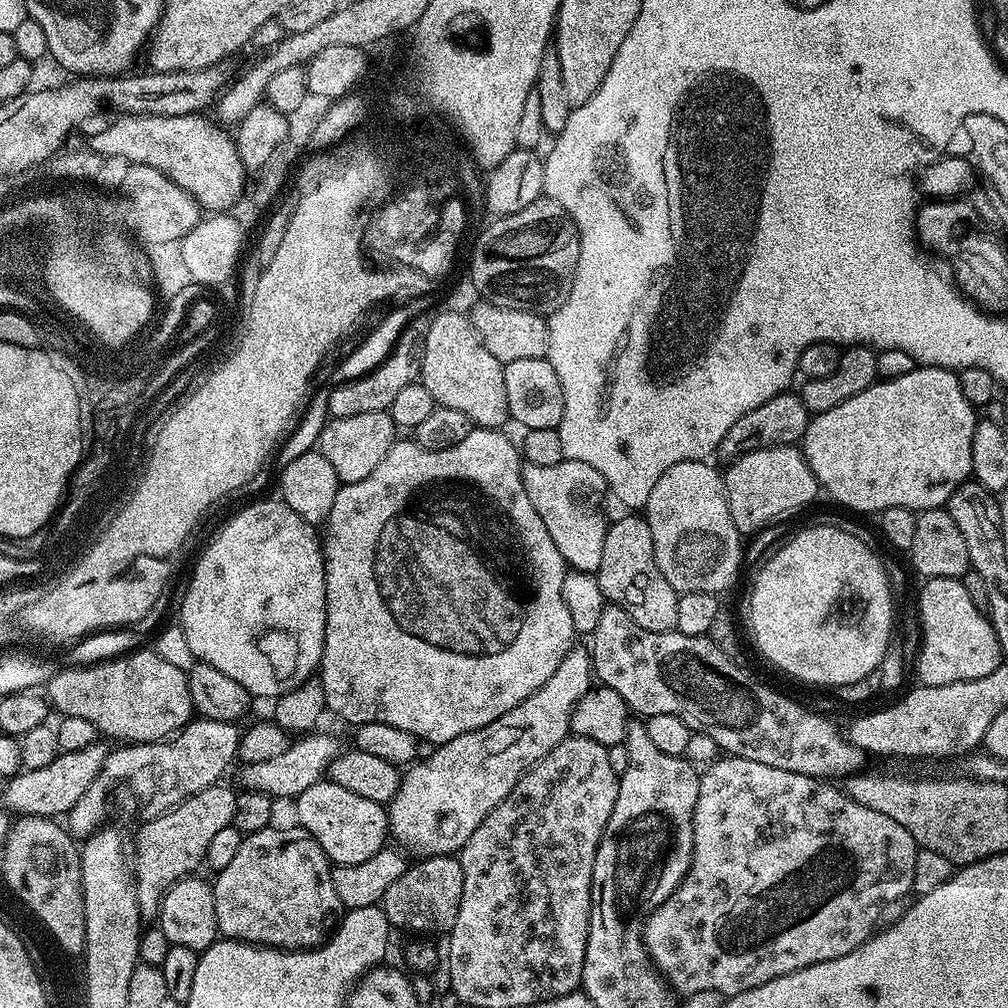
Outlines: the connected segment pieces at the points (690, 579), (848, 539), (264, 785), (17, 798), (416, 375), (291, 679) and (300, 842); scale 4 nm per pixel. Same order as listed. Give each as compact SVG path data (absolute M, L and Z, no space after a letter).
M703 460L678 462L658 478L654 490L650 490L650 498L646 505L646 519L650 526L650 534L654 538L654 558L658 562L658 570L676 593L681 592L715 592L724 591L736 580L742 568L742 533L734 526L734 518L730 518L730 506L726 502L724 477L721 469L711 468L711 463Z
M820 524L817 528L804 528L800 533L785 540L778 551L767 560L755 573L756 581L752 584L752 601L748 604L748 616L752 619L752 636L756 639L756 648L776 668L805 680L808 684L832 684L839 686L858 682L858 678L866 678L878 662L886 654L892 636L892 588L888 585L888 572L884 564L855 536L852 532L843 532L840 528L831 528L828 524Z
M317 731L315 734L304 734L293 739L283 754L277 754L267 762L244 764L240 772L239 787L244 790L258 790L267 796L279 798L289 796L295 798L310 786L317 784L327 773L337 756L342 751L342 745L328 732Z
M97 742L86 746L86 750L61 752L50 762L50 766L41 766L39 770L21 771L7 781L4 788L3 807L9 813L20 816L46 816L49 818L63 817L90 790L90 786L98 777L109 754L107 747Z
M409 326L404 329L404 331L401 333L400 337L396 340L396 344L392 348L392 352L389 353L389 355L385 358L384 361L380 363L377 368L374 369L372 372L367 372L365 376L359 376L358 378L354 378L350 382L342 382L341 384L335 385L331 390L333 391L332 393L329 394L328 396L328 416L331 417L333 420L337 420L338 418L350 418L352 417L353 414L374 414L375 412L387 412L388 408L392 405L394 402L394 397L404 387L410 386L411 384L417 383L420 379L420 367L422 366L422 354L424 353L424 337L421 335L421 333L418 331L417 333L415 332L415 327Z
M279 498L260 500L257 504L248 504L241 512L236 512L220 528L220 533L209 542L192 572L192 581L184 592L184 601L180 604L178 623L186 634L186 642L190 650L194 650L197 661L201 664L214 666L214 670L222 670L229 678L234 678L238 686L248 691L249 697L269 696L275 698L292 692L306 681L317 675L322 650L324 649L324 635L326 634L326 578L324 577L324 553L322 540L317 529L307 524L290 506Z
M269 826L247 833L242 846L238 846L238 854L234 854L234 859L222 871L215 873L211 886L217 933L230 940L244 940L248 944L262 944L266 948L318 948L335 929L342 908L332 881L333 865L322 846L318 846L307 830L299 826L276 827Z

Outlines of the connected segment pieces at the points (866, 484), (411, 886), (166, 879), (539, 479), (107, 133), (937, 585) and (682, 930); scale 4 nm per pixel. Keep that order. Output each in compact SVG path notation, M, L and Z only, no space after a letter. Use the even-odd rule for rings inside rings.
M917 366L914 370L910 370L910 374L902 374L902 378L877 379L875 384L862 390L862 394L854 394L854 398L846 398L846 402L842 402L842 406L834 406L834 410L815 413L806 426L802 451L814 478L820 483L821 489L825 493L829 492L838 503L845 504L846 507L853 508L856 512L878 514L890 506L902 506L911 508L913 512L919 514L925 512L927 508L945 507L954 494L954 490L958 490L958 486L962 486L971 477L971 451L974 447L974 430L977 419L977 409L973 408L972 403L966 398L960 377L953 369Z
M455 855L425 856L417 859L390 890L386 890L382 907L389 925L412 934L447 934L458 918L458 906L462 906L462 866Z
M220 782L211 784L168 812L145 819L145 824L137 830L136 840L134 836L134 875L141 917L155 917L159 913L164 891L175 880L193 875L197 871L196 867L207 861L214 834L231 825L236 792L222 785Z
M563 460L555 466L524 464L520 473L526 495L534 510L538 510L538 518L542 518L546 530L550 530L550 538L554 538L554 546L558 546L565 565L578 572L596 573L602 562L602 546L610 523L600 509L608 492L602 474L598 474L594 466L577 460Z
M123 114L117 115L117 120L112 120L109 122L105 128L100 128L92 137L86 142L87 147L92 149L92 151L97 152L102 156L119 156L128 160L129 164L141 164L142 166L154 166L154 170L162 170L162 174L166 174L166 178L170 178L170 182L174 182L178 186L182 186L182 190L186 190L186 194L190 194L192 199L200 205L201 209L208 214L224 214L229 211L228 208L240 195L245 195L246 184L244 188L244 179L246 179L246 173L244 167L242 166L240 159L238 158L238 150L236 149L236 141L231 135L228 136L219 127L212 128L213 121L207 120L204 114L193 114L190 116L125 116Z
M925 579L920 588L920 646L914 669L921 685L950 686L954 682L970 682L974 678L986 678L1002 663L998 638L994 638L994 626L985 613L970 602L963 579Z
M725 755L717 759L715 764L703 769L698 786L698 802L694 806L694 850L692 851L692 868L684 881L648 915L644 923L644 945L648 957L656 965L661 976L668 981L669 988L681 997L689 996L698 990L718 990L725 998L737 996L746 990L754 990L754 986L762 986L774 978L782 978L794 970L802 970L806 966L814 966L818 962L830 962L830 958L842 958L842 954L850 954L850 950L858 950L877 931L880 915L890 902L904 900L912 892L914 882L914 858L918 851L916 839L906 830L906 826L898 826L894 818L886 818L886 814L878 814L878 810L870 810L870 806L862 806L854 802L835 783L824 778L794 774L790 770L778 770L778 766L765 766L762 762L750 762L750 758Z

